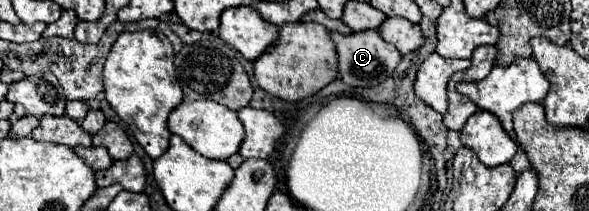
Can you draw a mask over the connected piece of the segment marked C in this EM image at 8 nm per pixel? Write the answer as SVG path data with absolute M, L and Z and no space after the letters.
M374 29L352 33L352 35L340 35L340 33L332 31L332 41L334 41L336 53L338 53L340 79L352 87L372 87L372 85L382 83L384 79L388 79L392 75L392 71L396 69L396 65L402 59L398 49L394 45L386 43Z

